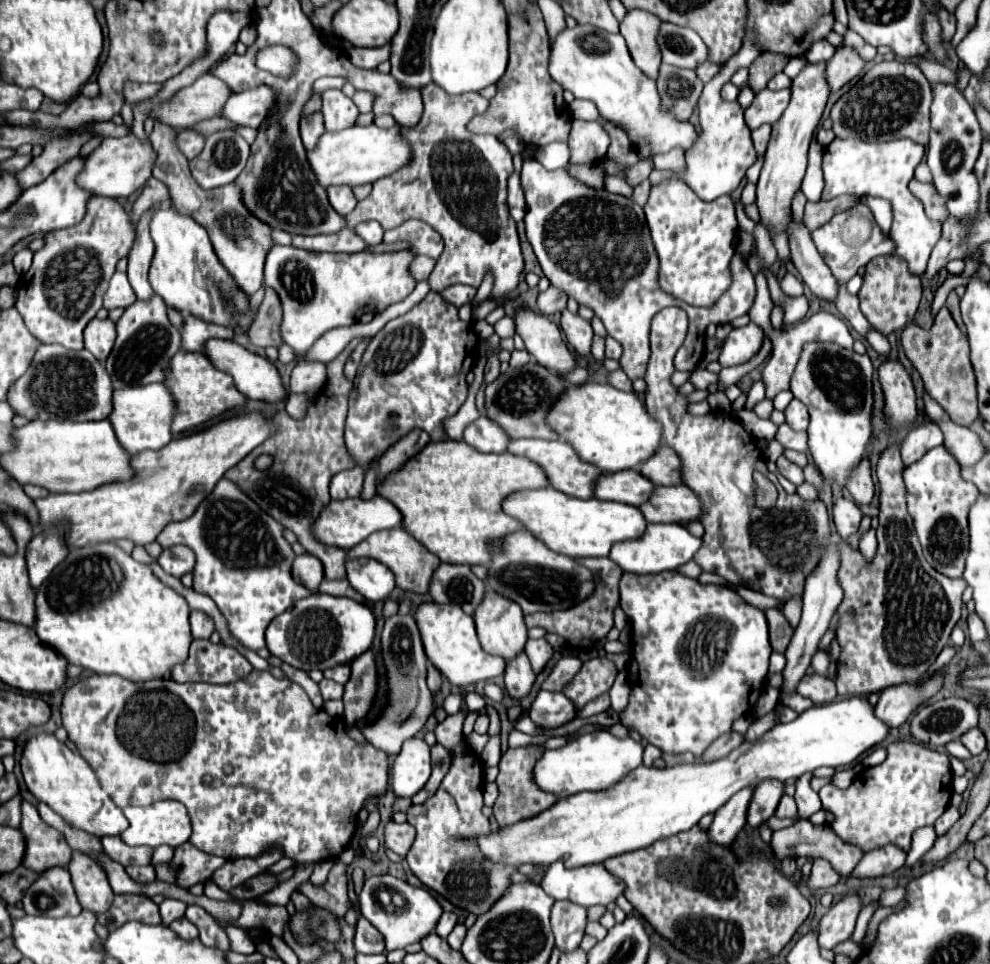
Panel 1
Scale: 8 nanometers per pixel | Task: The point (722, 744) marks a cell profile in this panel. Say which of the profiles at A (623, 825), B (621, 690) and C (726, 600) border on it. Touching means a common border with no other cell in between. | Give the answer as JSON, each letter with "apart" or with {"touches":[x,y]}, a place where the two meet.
{"A":{"touches":[720,758]},"B":"apart","C":{"touches":[713,741]}}

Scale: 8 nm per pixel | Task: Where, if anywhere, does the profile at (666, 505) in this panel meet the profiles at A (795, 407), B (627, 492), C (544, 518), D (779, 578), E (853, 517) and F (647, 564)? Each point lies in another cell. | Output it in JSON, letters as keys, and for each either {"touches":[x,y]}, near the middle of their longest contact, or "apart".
{"A":"apart","B":{"touches":[650,497]},"C":{"touches":[642,514]},"D":{"touches":[696,496]},"E":"apart","F":{"touches":[663,523]}}

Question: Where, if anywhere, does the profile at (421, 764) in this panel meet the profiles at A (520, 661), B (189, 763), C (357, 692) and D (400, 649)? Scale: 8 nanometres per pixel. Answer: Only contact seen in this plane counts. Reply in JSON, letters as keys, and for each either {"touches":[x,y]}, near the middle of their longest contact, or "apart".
{"A":"apart","B":{"touches":[389,773]},"C":"apart","D":{"touches":[402,743]}}

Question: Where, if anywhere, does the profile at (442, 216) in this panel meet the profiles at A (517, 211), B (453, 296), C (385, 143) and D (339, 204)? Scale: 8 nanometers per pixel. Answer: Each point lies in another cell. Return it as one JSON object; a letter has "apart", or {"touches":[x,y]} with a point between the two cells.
{"A":{"touches":[506,199]},"B":{"touches":[460,283]},"C":{"touches":[405,164]},"D":{"touches":[352,209]}}

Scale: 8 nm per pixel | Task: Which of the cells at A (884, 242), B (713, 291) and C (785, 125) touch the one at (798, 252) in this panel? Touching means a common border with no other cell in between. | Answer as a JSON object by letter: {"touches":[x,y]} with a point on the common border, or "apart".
{"A":{"touches":[824,261]},"B":"apart","C":{"touches":[787,222]}}

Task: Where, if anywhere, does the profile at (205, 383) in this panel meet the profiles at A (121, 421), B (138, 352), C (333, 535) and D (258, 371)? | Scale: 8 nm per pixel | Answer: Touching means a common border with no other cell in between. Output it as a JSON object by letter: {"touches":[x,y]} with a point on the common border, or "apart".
{"A":{"touches":[175,406]},"B":{"touches":[167,364]},"C":"apart","D":{"touches":[225,373]}}

